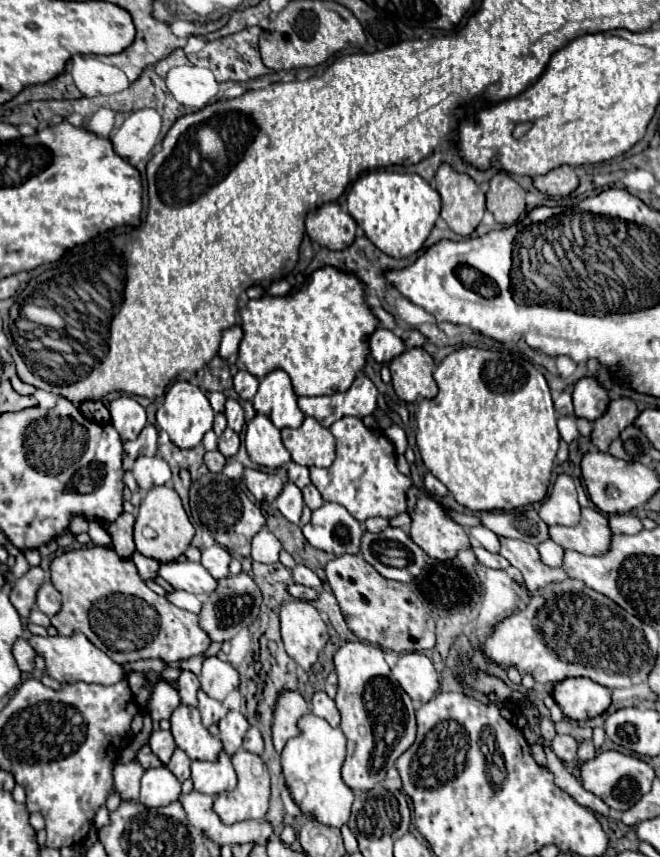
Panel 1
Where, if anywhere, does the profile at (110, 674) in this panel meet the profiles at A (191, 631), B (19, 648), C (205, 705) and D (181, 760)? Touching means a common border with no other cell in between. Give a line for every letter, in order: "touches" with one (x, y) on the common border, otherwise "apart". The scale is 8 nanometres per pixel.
A: touches (93, 644)
B: touches (31, 646)
C: apart
D: apart

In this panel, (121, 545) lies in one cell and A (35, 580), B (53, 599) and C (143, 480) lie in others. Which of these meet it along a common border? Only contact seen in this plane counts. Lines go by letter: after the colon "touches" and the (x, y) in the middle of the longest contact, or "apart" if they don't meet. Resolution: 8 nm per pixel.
A: apart
B: apart
C: apart

